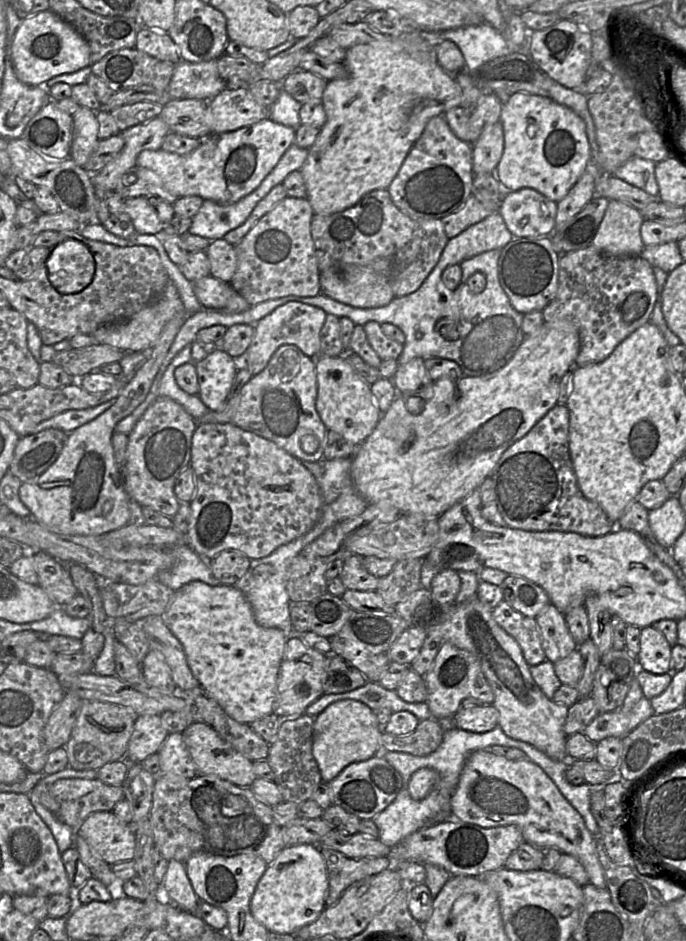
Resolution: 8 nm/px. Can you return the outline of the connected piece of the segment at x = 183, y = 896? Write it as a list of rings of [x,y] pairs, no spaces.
[[[171,859],[168,861],[168,869],[160,883],[163,895],[167,896],[171,903],[191,914],[198,914],[199,898],[187,875],[184,863]]]

